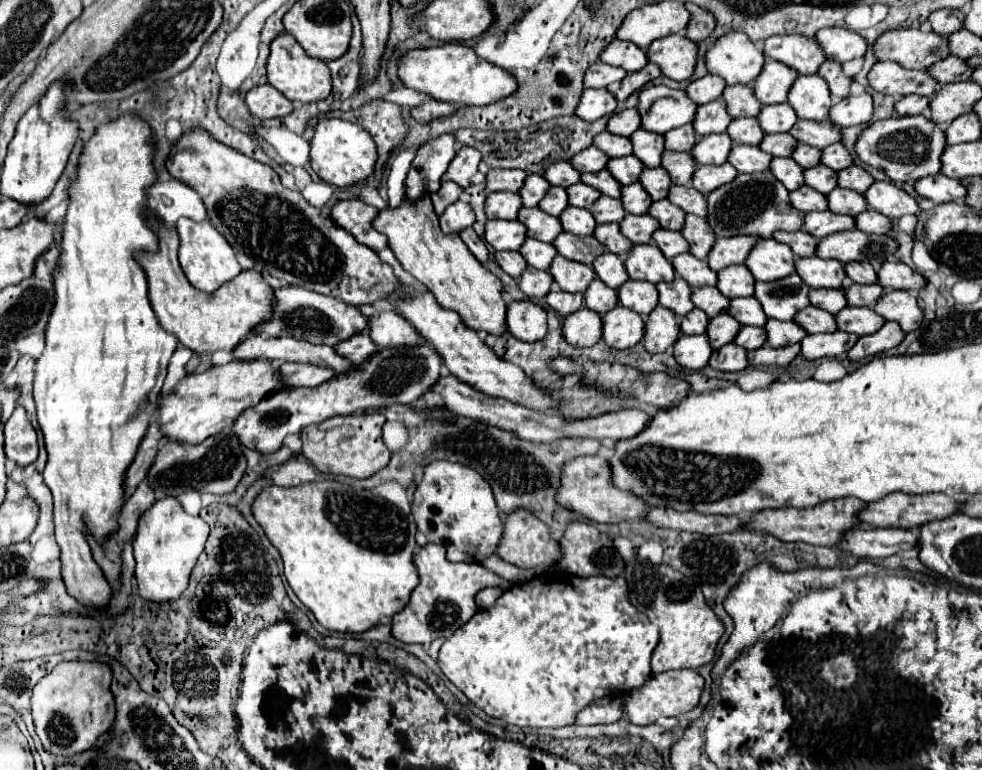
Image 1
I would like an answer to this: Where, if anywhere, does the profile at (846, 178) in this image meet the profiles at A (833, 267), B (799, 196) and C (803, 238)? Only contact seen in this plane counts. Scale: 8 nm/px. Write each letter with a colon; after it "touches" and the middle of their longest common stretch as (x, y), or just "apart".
A: apart
B: apart
C: apart

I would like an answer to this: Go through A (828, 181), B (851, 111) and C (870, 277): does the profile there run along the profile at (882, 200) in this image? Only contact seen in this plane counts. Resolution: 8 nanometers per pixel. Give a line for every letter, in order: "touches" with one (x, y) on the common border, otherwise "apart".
A: apart
B: apart
C: apart

